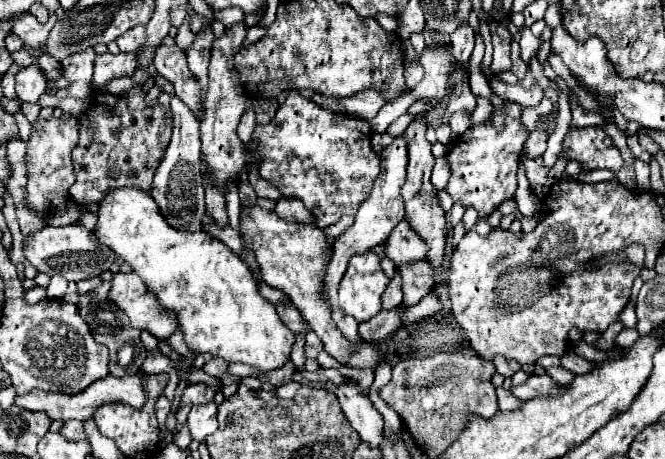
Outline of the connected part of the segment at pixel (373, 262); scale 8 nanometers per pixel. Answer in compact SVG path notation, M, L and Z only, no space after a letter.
M373 250L355 254L341 280L339 306L357 322L365 322L381 312L381 294L385 292L389 278L379 262L381 258Z

